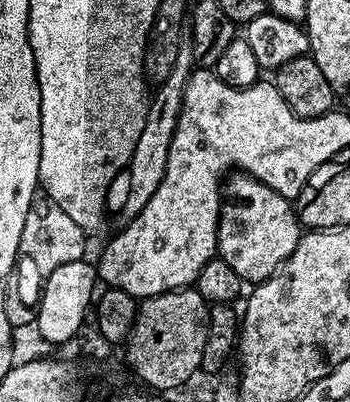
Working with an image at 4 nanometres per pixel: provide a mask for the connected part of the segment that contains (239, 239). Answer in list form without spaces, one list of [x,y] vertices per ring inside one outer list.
[[[244,173],[230,174],[224,180],[217,226],[217,255],[227,261],[246,284],[262,283],[289,262],[302,234],[294,204],[275,193],[275,189]]]

